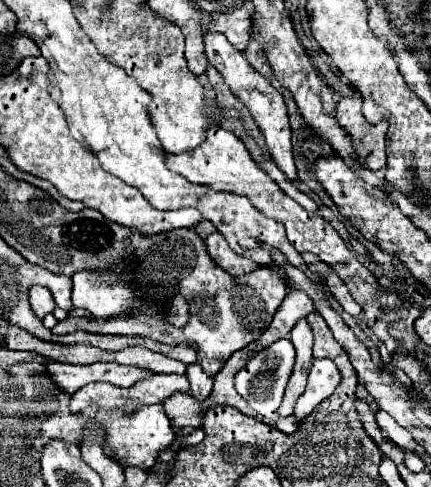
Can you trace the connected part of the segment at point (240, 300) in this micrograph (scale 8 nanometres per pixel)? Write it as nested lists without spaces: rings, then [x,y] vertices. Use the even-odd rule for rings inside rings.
[[[93,209],[61,213],[61,221],[45,225],[45,241],[33,241],[33,265],[57,273],[57,263],[59,271],[67,277],[83,269],[111,269],[125,265],[133,275],[131,283],[141,293],[143,303],[135,313],[109,319],[67,317],[53,327],[53,333],[71,333],[77,329],[109,335],[141,333],[167,345],[197,345],[197,363],[207,375],[215,375],[233,351],[249,345],[269,327],[287,293],[285,277],[271,267],[263,267],[247,277],[229,277],[229,273],[209,261],[205,243],[193,229],[141,237],[139,233],[133,233],[133,229],[113,223]],[[177,293],[181,293],[189,305],[189,321],[183,327],[175,327],[167,323],[161,313],[149,311],[153,307],[163,307],[167,299]]]

